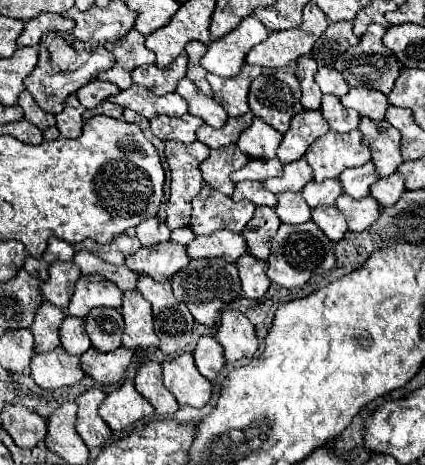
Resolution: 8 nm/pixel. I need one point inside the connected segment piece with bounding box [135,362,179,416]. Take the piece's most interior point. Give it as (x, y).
(148, 380)

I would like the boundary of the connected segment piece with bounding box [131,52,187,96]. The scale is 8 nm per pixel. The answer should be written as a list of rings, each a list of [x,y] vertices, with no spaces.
[[[183,52],[173,64],[169,64],[167,68],[157,68],[157,66],[143,66],[133,70],[131,78],[135,84],[149,88],[153,94],[163,96],[169,92],[175,92],[177,82],[185,76],[187,70],[187,54]]]

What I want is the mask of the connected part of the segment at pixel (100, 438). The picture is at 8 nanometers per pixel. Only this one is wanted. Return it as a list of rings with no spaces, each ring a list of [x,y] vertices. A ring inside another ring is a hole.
[[[89,388],[77,398],[77,432],[87,448],[105,446],[111,438],[109,426],[99,416],[99,406],[105,400],[105,392],[99,388]]]

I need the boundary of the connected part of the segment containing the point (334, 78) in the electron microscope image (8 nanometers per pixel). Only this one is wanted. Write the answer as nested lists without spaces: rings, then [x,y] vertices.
[[[333,66],[319,68],[319,72],[315,74],[315,82],[319,84],[323,94],[333,94],[333,96],[341,98],[341,96],[345,96],[349,92],[347,82],[343,80],[343,76]]]

